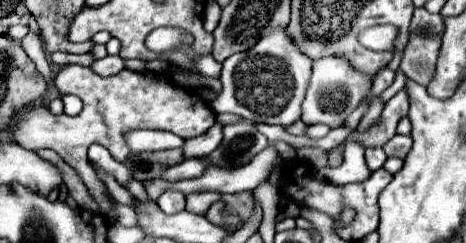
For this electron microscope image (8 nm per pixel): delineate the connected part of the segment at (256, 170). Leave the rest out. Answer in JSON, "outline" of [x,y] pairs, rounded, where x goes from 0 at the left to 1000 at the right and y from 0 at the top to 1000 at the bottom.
{"outline":[[[573,601],[569,617],[560,617],[543,658],[534,658],[534,675],[521,675],[517,691],[466,691],[466,683],[448,683],[436,724],[427,733],[410,733],[410,741],[388,741],[388,749],[371,749],[371,757],[358,757],[350,741],[328,741],[328,749],[311,749],[311,782],[320,798],[324,823],[337,823],[350,790],[358,782],[388,782],[401,798],[414,798],[414,790],[470,790],[470,798],[513,798],[513,790],[543,790],[556,757],[564,757],[577,716],[586,708],[590,675],[599,658],[599,617],[590,601]]]}

